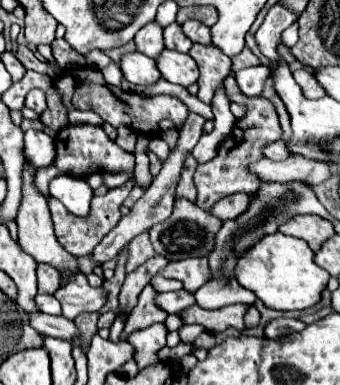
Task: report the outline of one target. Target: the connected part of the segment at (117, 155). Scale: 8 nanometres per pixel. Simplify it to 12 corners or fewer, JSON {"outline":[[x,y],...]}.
{"outline":[[68,125],[56,135],[56,157],[36,169],[46,197],[56,175],[134,171],[134,155],[98,125]]}

